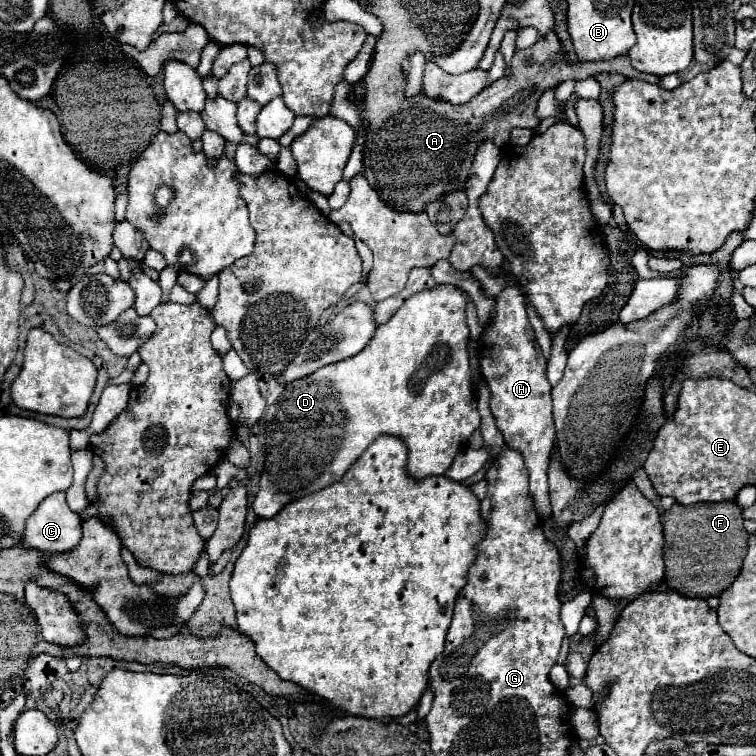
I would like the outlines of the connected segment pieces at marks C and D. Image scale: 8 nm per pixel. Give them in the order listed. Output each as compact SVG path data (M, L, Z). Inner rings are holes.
M65 493L49 495L27 519L21 545L41 553L65 553L81 541L81 517L67 507Z
M439 285L415 293L387 323L375 329L375 335L363 351L285 385L279 399L267 407L263 417L265 469L259 479L259 493L251 505L259 519L269 519L287 503L339 481L369 443L385 433L399 437L407 445L407 471L413 479L443 475L451 467L455 455L467 445L469 435L481 423L477 401L471 391L465 305L465 295L453 285Z

